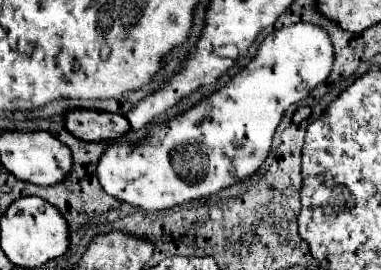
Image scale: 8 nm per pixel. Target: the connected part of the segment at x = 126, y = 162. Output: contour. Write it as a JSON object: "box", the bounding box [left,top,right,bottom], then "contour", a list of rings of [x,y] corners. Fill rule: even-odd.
{"box":[98,22,334,212],"contour":[[[310,22],[290,24],[264,38],[258,54],[252,62],[240,70],[224,88],[214,92],[210,98],[200,102],[196,108],[186,110],[182,116],[150,128],[148,138],[138,144],[108,144],[106,152],[98,162],[98,180],[106,194],[120,202],[128,202],[146,212],[158,212],[174,208],[178,204],[200,200],[222,192],[238,182],[252,178],[270,154],[274,132],[282,120],[282,114],[292,104],[304,100],[316,86],[324,84],[334,68],[334,46],[330,34]]]}

